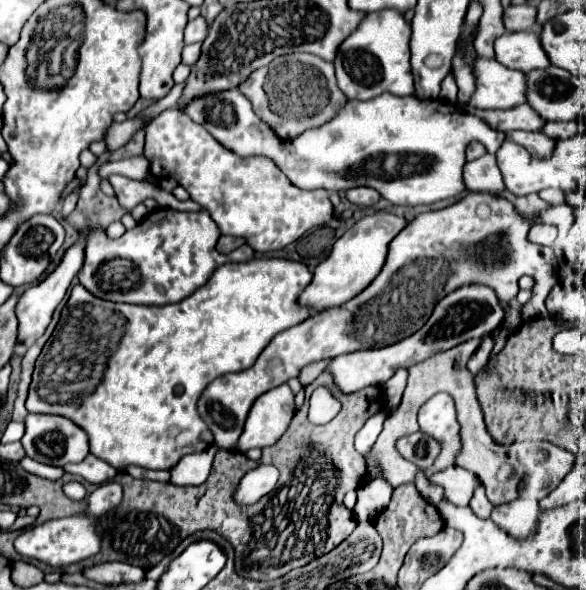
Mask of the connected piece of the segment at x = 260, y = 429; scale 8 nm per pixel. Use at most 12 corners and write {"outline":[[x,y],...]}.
{"outline":[[288,383],[260,395],[238,449],[274,445],[290,425]]}

